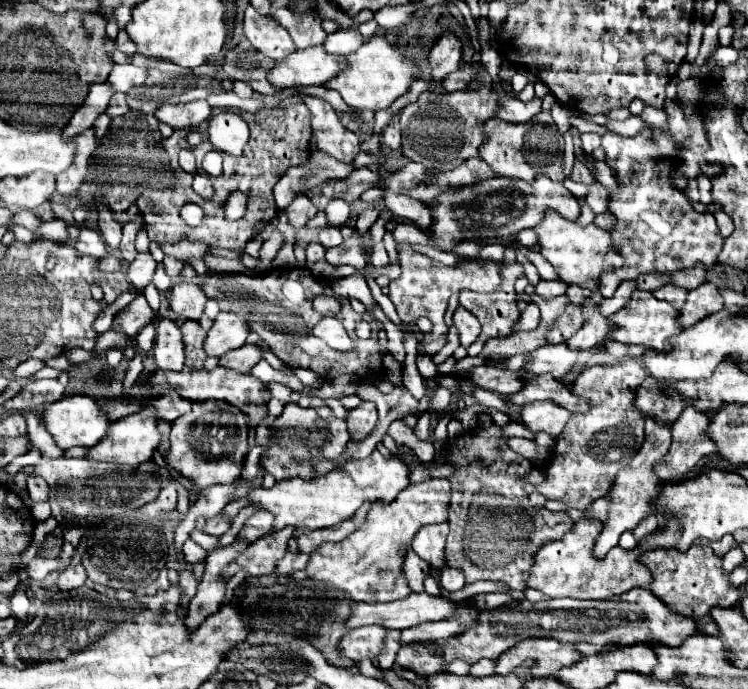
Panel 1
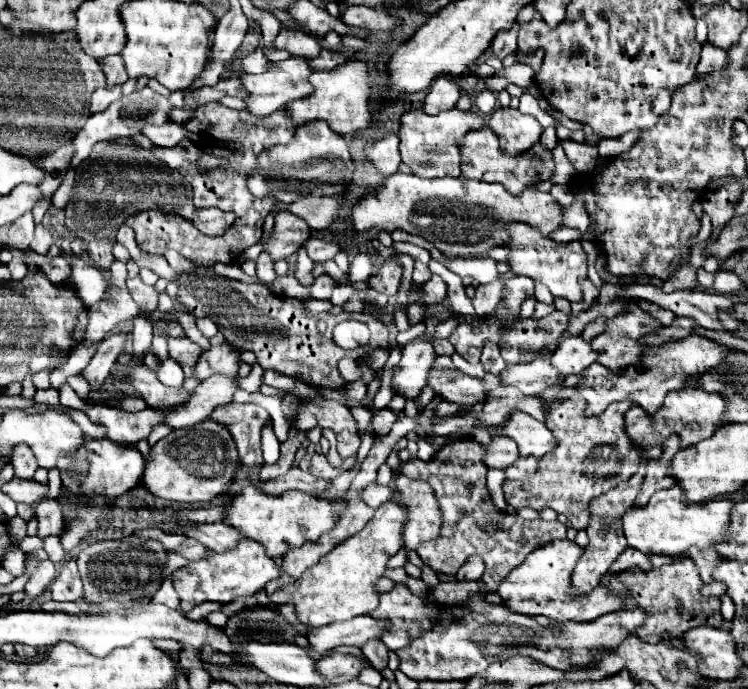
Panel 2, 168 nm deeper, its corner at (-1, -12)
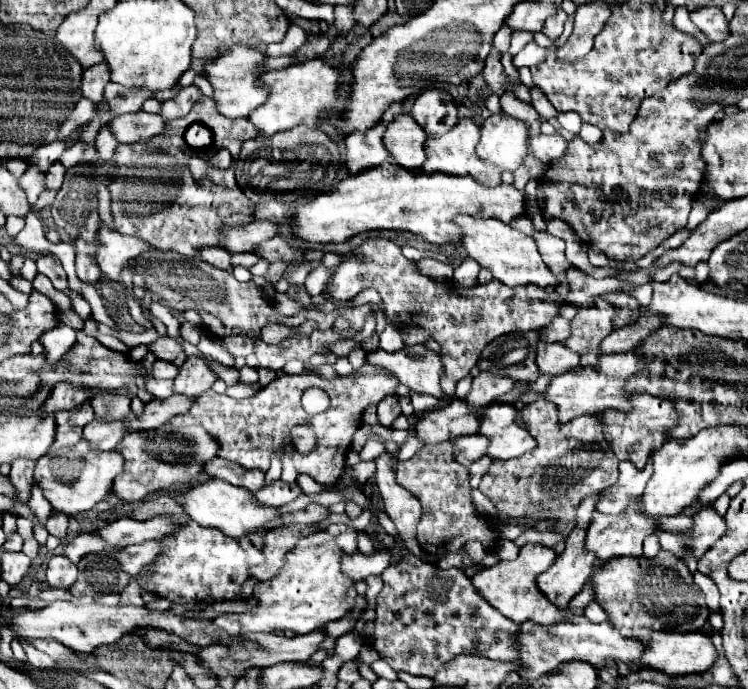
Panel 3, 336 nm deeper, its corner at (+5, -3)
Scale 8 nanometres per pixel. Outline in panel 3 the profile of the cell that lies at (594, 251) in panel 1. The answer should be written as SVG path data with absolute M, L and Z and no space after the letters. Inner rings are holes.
M468 215L456 217L454 221L460 227L460 241L458 245L462 245L462 249L466 251L466 255L474 261L478 261L480 267L492 271L494 279L506 283L508 287L516 287L516 285L536 285L536 287L554 287L558 283L558 279L554 277L554 273L544 265L536 243L532 237L520 233L518 229L502 223L500 219L474 219Z

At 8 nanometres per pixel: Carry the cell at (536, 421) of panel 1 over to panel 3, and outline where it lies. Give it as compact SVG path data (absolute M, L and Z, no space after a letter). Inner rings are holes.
M492 403L484 407L478 419L478 433L490 439L486 457L492 461L508 461L536 449L534 437L514 421L516 413L516 407L504 403Z

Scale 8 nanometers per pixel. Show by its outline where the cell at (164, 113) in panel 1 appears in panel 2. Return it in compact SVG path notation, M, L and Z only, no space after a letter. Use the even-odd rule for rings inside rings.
M166 122L166 124L146 124L142 128L142 134L148 136L152 140L152 144L156 146L178 146L184 138L188 138L188 130L186 130L186 124L184 122Z

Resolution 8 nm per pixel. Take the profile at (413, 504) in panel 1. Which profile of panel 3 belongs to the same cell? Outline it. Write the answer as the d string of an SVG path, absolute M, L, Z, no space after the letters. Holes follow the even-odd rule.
M334 523L326 531L302 537L286 555L286 563L278 575L254 585L252 597L256 599L256 607L238 617L242 633L270 633L278 629L304 635L328 621L342 619L358 597L354 583L340 571L342 551L356 551L356 531L344 523Z

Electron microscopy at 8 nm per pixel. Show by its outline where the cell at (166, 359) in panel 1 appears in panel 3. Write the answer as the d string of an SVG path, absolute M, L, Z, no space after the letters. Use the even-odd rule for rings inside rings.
M156 361L150 375L154 379L176 379L178 375L178 367L174 367L172 363L166 363L166 361Z

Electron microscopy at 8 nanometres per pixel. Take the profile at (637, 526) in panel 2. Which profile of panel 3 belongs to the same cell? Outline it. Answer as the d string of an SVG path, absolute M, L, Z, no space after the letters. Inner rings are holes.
M630 505L626 511L622 511L620 515L602 515L598 511L594 511L590 527L586 531L586 551L594 553L596 559L600 561L608 561L614 557L640 557L642 553L642 541L654 533L656 527L656 519L646 519L646 515L638 513L634 505Z

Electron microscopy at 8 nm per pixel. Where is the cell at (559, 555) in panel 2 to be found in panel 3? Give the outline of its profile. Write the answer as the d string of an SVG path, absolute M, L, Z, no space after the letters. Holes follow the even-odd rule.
M524 545L514 561L500 561L492 567L486 567L486 569L474 573L470 577L470 581L476 587L476 591L510 621L514 621L518 625L524 621L534 621L538 625L552 625L552 623L562 621L566 615L572 615L568 609L556 611L556 607L538 591L538 587L534 583L534 577L538 573L546 571L546 567L550 567L550 563L554 563L554 559L556 559L554 549L548 549L542 545Z

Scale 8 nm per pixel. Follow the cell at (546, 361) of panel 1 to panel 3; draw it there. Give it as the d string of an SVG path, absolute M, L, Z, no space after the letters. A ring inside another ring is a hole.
M484 371L472 381L472 389L468 391L466 397L462 397L462 401L466 401L474 409L480 409L494 403L500 395L506 395L512 389L514 389L514 383L508 377L500 377Z

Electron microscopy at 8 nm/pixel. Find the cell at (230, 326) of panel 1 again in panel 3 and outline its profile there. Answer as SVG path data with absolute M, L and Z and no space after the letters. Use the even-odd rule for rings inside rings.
M186 361L174 379L174 393L186 395L190 401L198 399L216 381L216 375L204 361Z

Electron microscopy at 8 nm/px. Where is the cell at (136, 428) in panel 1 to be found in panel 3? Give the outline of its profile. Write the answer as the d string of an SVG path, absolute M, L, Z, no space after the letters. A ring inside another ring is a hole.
M82 439L82 453L72 457L48 457L36 461L34 479L42 489L44 497L50 501L54 513L64 513L68 517L78 517L80 513L92 509L98 501L102 501L112 487L114 477L122 471L122 455L116 451L90 451L86 441Z

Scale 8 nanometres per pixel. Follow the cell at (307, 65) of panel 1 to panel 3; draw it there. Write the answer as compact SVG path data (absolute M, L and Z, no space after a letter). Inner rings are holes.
M234 45L230 47L224 55L206 61L204 63L204 77L210 81L212 89L214 89L214 103L216 103L216 111L224 117L246 117L250 115L250 111L254 111L256 107L260 107L262 101L266 101L266 89L256 89L256 81L260 77L260 73L254 71L254 67L264 59L266 55L262 55L258 49L252 47L242 47L242 45Z

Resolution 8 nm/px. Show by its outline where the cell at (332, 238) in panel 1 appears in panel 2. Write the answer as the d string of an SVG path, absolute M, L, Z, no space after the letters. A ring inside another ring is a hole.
M310 238L306 242L308 246L308 256L314 262L324 262L324 260L332 260L338 252L342 252L340 246L336 246L334 242L326 242L326 240L318 240L318 238Z

